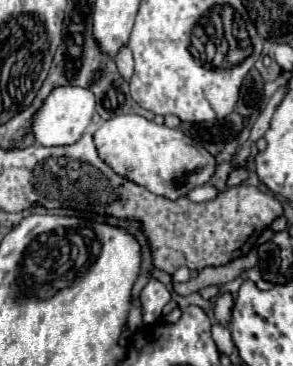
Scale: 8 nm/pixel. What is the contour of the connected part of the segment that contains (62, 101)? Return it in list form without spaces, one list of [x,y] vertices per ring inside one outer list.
[[[59,85],[53,87],[51,93],[45,97],[41,109],[31,119],[31,129],[39,145],[55,147],[55,145],[69,145],[81,139],[85,127],[91,123],[95,113],[95,95],[89,89],[75,87],[75,85]]]

